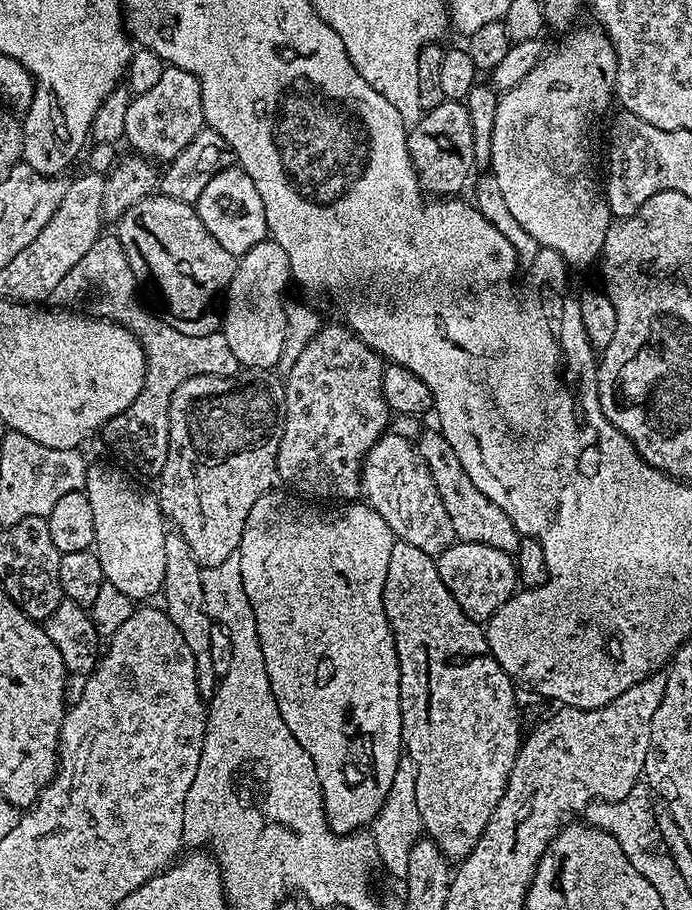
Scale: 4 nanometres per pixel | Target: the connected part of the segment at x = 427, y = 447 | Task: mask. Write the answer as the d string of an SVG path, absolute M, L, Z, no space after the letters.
M439 431L424 432L418 439L418 451L425 466L434 478L434 486L442 498L442 506L446 506L446 514L450 514L450 526L454 526L457 541L466 544L485 544L502 552L515 553L521 542L520 531L506 518L502 506L494 506L474 482L470 482L470 474L462 470L462 462L458 462L458 454L450 450L450 442L441 436Z

